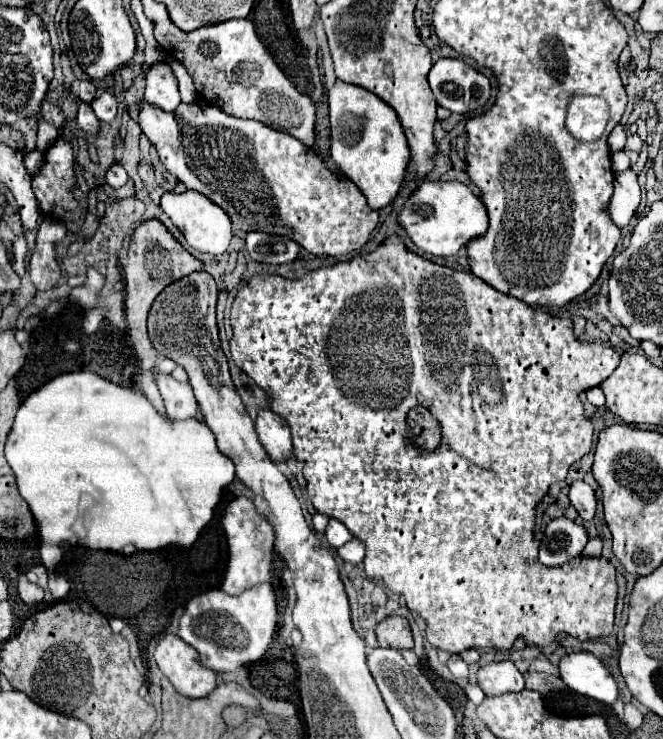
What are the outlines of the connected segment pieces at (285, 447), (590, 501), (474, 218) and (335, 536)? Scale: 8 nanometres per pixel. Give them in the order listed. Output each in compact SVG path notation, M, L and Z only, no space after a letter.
M258 411L256 415L258 437L274 461L288 461L292 457L292 435L290 425L274 411Z
M574 481L568 491L570 503L576 507L582 521L592 521L596 511L596 495L594 489L584 481Z
M422 181L402 205L398 213L398 225L408 233L408 237L418 249L430 255L448 257L456 255L466 245L466 241L478 237L482 231L488 229L488 213L482 201L464 183Z
M330 519L330 523L328 523L328 527L326 527L326 539L328 539L328 543L334 547L334 549L338 549L338 547L342 547L346 541L350 541L352 539L352 535L350 535L350 531L346 529L346 525L342 525L340 521L336 521L336 519Z

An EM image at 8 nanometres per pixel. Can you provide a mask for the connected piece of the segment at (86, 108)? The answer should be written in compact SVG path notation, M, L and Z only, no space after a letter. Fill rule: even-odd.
M80 103L80 105L78 105L76 123L78 123L80 129L86 131L86 133L98 133L98 127L100 127L98 117L96 117L94 111L90 109L90 105L86 105L86 103Z

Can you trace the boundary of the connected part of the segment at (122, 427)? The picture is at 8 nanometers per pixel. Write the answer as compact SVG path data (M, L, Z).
M86 371L82 375L58 375L56 379L42 385L38 391L30 393L30 397L26 397L26 401L20 405L20 409L16 413L16 419L14 419L12 431L8 435L4 453L6 453L6 459L8 459L8 463L10 463L10 467L16 475L20 495L24 497L32 515L38 521L38 529L40 529L40 535L42 535L40 557L42 557L44 565L54 565L52 563L54 561L54 549L58 549L60 541L72 541L73 546L82 546L95 551L114 551L114 553L122 551L122 547L128 545L128 543L132 543L136 547L136 551L160 551L160 549L166 549L166 547L190 549L194 545L194 541L198 539L200 531L212 521L214 509L222 499L224 487L228 487L236 477L234 475L234 463L218 451L214 435L204 421L198 421L198 419L176 421L176 419L170 419L170 417L162 417L156 411L156 407L146 399L146 395L140 391L138 377L132 383L132 387L120 387L120 385L114 385L112 381L106 381L106 379L98 377L92 371Z

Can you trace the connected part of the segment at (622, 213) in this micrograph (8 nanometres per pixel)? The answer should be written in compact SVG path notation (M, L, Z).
M632 169L616 173L614 195L608 201L608 215L620 229L630 223L640 205L640 187Z

